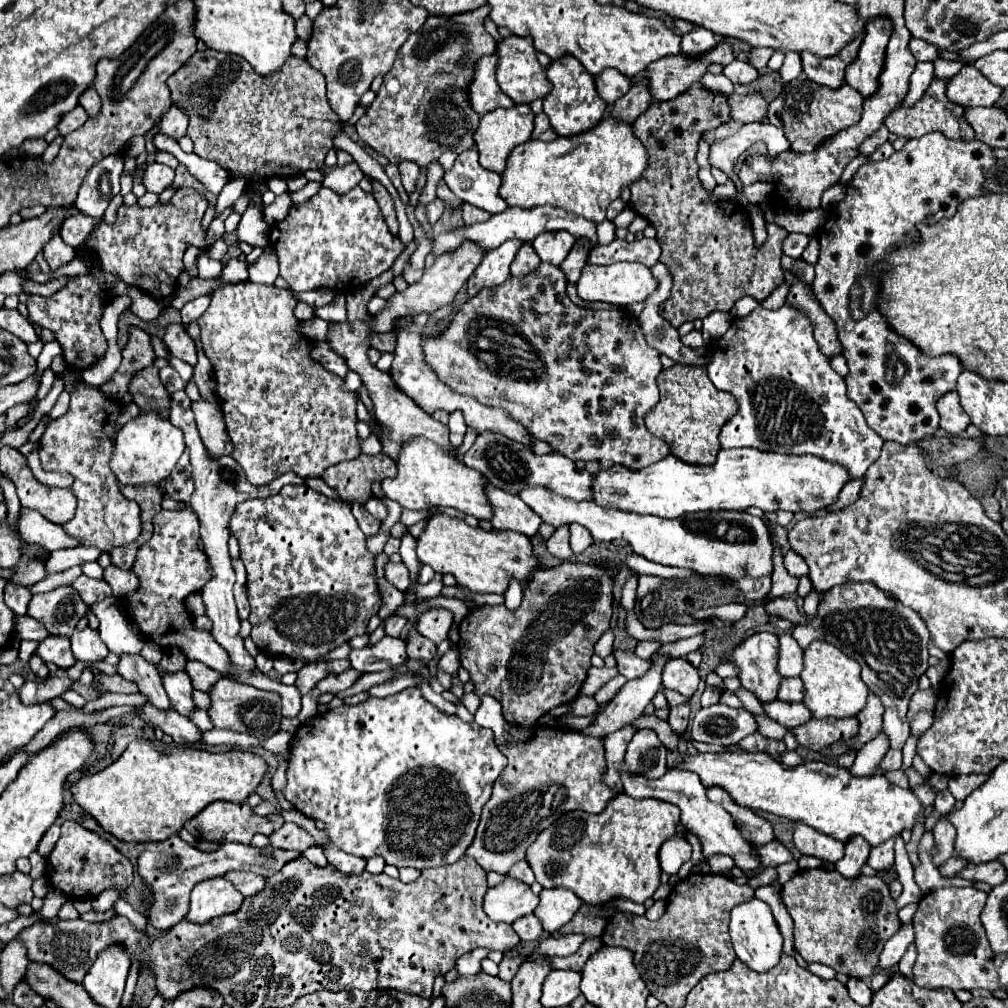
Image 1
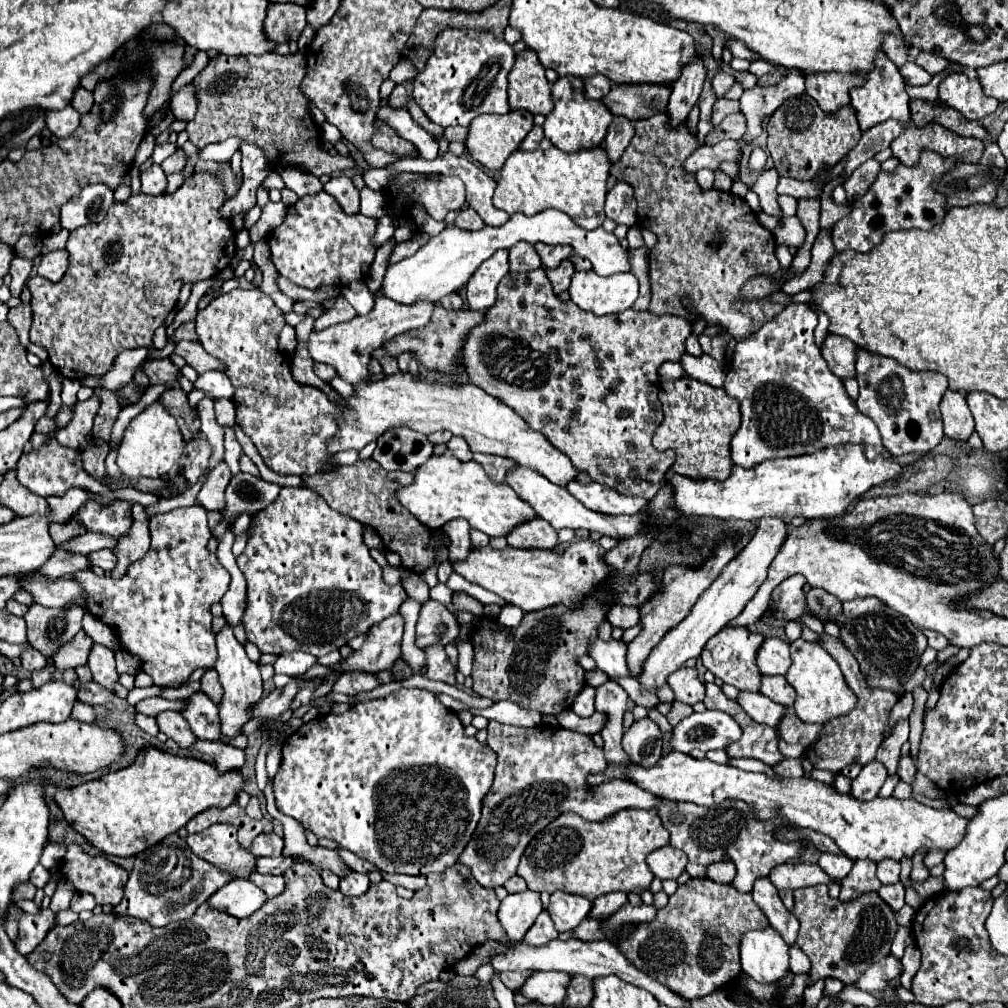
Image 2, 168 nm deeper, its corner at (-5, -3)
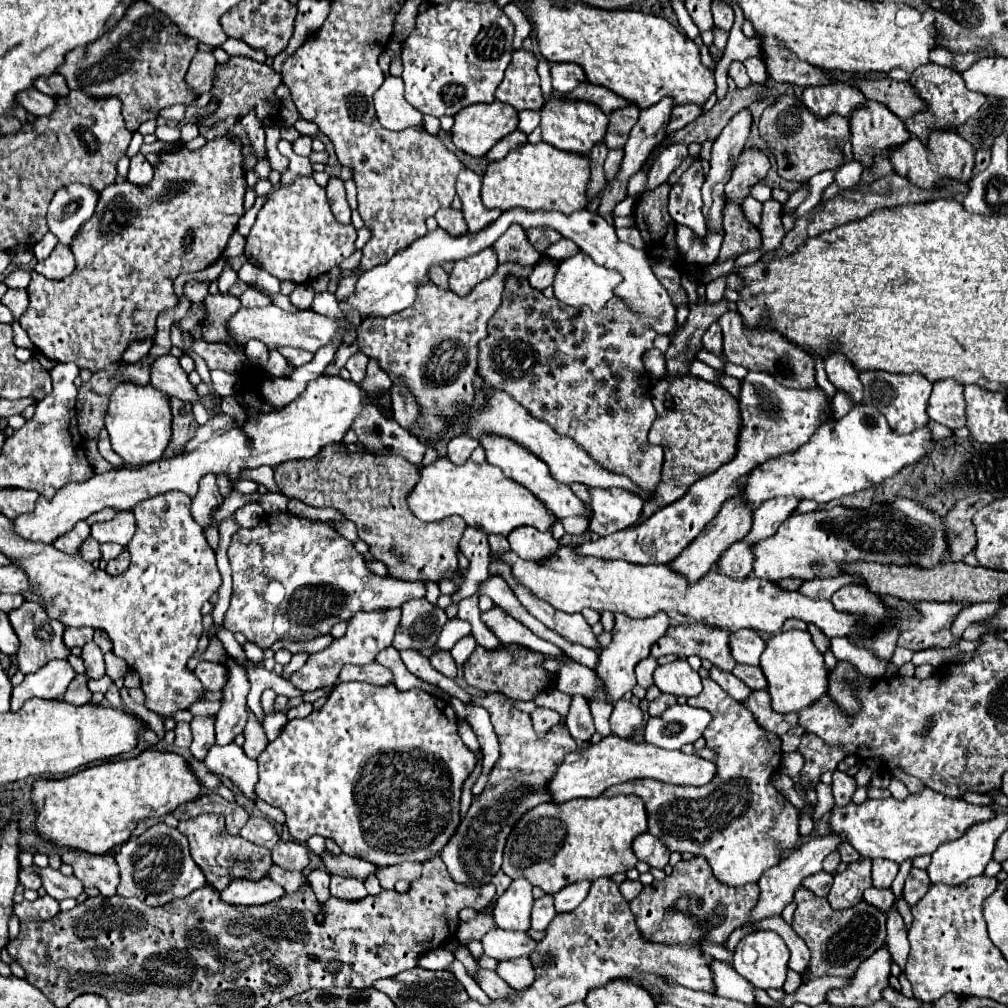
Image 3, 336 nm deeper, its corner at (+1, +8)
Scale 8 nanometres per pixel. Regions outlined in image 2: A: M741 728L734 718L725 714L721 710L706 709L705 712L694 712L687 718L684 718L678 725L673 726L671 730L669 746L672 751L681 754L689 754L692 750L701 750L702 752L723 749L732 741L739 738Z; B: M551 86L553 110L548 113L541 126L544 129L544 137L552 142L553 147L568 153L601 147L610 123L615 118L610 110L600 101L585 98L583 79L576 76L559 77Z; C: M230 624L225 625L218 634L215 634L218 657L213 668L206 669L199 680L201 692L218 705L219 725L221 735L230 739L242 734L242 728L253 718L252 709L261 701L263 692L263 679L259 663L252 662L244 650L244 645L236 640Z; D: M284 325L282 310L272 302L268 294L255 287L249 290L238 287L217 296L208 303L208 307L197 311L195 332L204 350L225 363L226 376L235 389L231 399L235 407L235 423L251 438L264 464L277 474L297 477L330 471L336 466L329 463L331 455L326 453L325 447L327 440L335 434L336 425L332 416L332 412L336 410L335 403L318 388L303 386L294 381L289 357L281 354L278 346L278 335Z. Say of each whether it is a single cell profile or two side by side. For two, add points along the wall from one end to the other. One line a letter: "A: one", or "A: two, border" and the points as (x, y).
A: one
B: one
C: two, border (212, 669), (217, 674), (222, 689), (222, 697), (218, 705)
D: one

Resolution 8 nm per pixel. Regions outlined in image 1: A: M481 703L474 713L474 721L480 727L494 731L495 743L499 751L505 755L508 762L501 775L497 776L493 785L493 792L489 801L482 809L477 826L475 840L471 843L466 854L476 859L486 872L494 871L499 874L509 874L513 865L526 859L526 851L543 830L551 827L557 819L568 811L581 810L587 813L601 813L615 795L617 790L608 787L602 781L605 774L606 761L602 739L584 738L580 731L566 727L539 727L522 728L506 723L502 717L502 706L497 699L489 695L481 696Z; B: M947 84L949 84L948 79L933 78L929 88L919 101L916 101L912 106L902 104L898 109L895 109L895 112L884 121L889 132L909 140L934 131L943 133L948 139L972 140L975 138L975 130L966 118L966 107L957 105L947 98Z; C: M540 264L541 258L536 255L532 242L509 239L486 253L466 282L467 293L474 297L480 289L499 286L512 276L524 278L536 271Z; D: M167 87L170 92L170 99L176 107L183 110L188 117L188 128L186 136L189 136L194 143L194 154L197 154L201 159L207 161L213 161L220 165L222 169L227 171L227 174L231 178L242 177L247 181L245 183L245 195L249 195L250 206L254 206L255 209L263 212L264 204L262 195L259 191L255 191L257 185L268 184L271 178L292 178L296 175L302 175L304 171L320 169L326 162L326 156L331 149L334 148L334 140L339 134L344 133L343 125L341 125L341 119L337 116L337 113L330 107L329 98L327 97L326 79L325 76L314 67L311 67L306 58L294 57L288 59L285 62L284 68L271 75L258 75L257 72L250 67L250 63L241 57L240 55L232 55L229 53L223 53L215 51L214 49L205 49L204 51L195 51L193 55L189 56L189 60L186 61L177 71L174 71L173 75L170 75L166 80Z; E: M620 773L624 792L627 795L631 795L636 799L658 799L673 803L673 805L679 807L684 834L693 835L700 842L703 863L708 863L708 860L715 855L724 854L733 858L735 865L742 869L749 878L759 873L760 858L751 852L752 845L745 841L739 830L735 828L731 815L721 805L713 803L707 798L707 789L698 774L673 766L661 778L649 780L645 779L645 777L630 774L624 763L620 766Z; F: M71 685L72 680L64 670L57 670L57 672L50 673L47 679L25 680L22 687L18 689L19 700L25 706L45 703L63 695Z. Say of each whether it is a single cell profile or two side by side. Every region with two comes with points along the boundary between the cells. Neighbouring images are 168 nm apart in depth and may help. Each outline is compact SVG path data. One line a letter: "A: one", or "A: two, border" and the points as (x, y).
A: one
B: one
C: two, border (524, 242), (510, 264), (509, 270), (512, 275)
D: one
E: one
F: one

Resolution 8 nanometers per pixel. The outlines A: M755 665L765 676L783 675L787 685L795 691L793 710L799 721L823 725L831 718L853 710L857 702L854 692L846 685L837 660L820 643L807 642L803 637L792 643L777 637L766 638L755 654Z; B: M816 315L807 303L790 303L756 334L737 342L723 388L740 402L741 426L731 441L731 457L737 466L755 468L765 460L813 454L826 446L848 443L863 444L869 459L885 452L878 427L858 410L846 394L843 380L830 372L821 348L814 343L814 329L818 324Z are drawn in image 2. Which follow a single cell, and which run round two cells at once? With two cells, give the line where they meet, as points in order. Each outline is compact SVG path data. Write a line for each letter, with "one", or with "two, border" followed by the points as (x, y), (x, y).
A: two, border (789, 643), (790, 662), (782, 674)
B: one

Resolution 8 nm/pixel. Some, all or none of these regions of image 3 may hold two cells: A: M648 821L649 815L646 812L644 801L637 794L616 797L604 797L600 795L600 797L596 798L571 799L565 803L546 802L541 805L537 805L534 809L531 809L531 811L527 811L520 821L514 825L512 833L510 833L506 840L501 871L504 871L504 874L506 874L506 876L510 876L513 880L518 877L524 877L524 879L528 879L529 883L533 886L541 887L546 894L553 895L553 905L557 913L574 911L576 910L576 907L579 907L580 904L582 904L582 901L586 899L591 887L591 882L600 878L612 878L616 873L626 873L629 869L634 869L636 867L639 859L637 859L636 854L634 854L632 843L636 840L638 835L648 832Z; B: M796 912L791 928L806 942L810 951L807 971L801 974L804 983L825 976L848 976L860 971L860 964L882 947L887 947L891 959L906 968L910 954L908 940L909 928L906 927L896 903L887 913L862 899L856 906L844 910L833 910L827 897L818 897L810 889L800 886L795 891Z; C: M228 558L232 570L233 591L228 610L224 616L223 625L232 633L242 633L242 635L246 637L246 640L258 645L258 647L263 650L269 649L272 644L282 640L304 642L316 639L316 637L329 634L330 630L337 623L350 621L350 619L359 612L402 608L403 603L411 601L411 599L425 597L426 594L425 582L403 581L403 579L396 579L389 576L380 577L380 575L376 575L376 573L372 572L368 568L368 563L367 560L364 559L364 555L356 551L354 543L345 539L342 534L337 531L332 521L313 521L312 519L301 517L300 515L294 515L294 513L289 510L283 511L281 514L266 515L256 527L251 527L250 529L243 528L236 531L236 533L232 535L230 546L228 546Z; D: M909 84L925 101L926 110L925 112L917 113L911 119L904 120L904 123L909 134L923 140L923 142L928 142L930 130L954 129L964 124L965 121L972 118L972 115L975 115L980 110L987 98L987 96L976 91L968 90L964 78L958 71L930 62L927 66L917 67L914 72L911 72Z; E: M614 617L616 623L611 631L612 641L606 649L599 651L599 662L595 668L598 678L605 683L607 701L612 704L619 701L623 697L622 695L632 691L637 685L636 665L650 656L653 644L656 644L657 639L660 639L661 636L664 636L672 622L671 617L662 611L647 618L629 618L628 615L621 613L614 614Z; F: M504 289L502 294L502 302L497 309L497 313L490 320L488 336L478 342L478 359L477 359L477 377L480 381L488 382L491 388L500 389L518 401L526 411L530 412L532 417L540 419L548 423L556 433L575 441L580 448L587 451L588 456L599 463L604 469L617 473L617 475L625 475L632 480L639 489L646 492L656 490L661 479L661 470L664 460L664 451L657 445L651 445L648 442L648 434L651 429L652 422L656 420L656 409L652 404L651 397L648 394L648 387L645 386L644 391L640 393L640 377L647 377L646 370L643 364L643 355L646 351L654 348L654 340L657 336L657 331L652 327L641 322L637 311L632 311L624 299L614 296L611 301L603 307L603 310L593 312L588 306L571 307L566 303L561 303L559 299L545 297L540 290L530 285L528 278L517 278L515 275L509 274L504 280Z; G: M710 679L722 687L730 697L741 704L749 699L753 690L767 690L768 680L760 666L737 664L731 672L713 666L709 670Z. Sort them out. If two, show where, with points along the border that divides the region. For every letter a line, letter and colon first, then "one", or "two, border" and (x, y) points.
A: two, border (590, 882), (584, 879), (572, 882), (560, 888), (553, 895)
B: two, border (887, 913), (886, 930), (885, 946)
C: one
D: one
E: one
F: one
G: two, border (731, 671), (742, 680), (753, 689)

